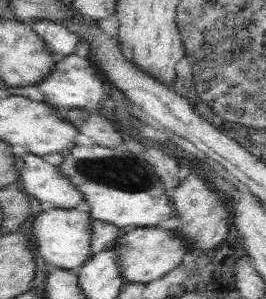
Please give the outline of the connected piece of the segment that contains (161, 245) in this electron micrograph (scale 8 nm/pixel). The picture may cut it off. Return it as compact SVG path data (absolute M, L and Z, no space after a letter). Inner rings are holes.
M154 226L129 228L121 237L115 238L112 250L115 252L123 281L130 283L147 283L161 278L163 274L181 266L182 257L188 252L183 239L174 231Z

